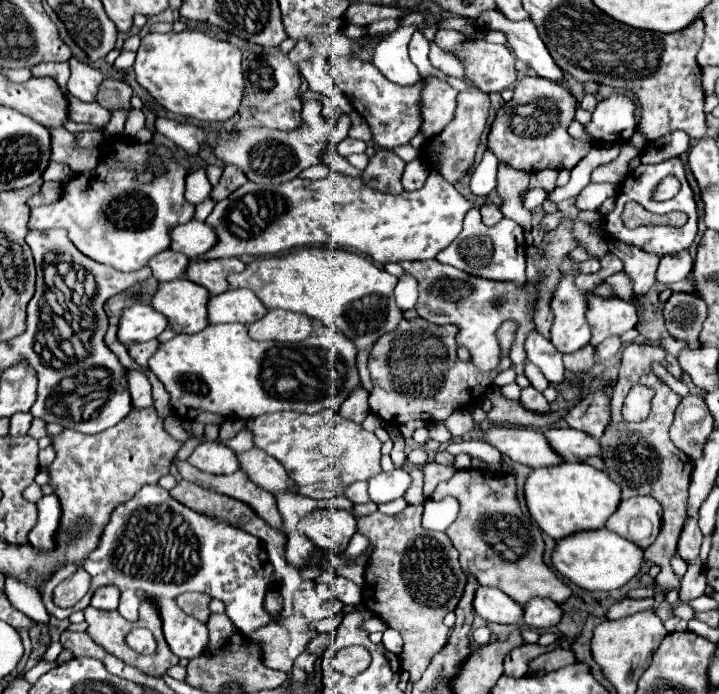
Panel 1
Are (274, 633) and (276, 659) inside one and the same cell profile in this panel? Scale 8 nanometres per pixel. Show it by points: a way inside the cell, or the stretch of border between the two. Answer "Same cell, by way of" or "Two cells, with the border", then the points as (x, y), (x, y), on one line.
Same cell, by way of (277, 646)

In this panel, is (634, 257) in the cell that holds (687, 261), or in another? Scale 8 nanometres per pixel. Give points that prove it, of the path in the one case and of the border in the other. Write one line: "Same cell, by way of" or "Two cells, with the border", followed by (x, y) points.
Two cells, with the border (656, 281), (656, 273), (661, 261), (661, 257)

